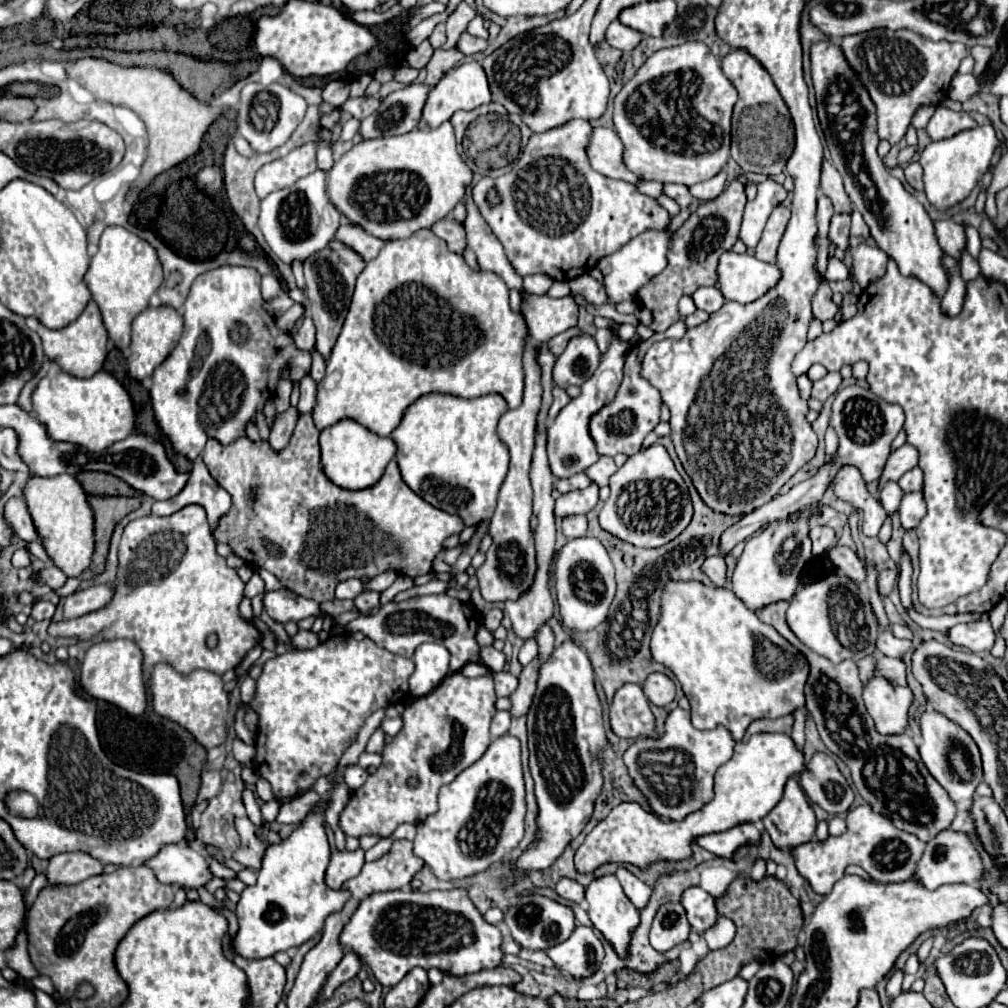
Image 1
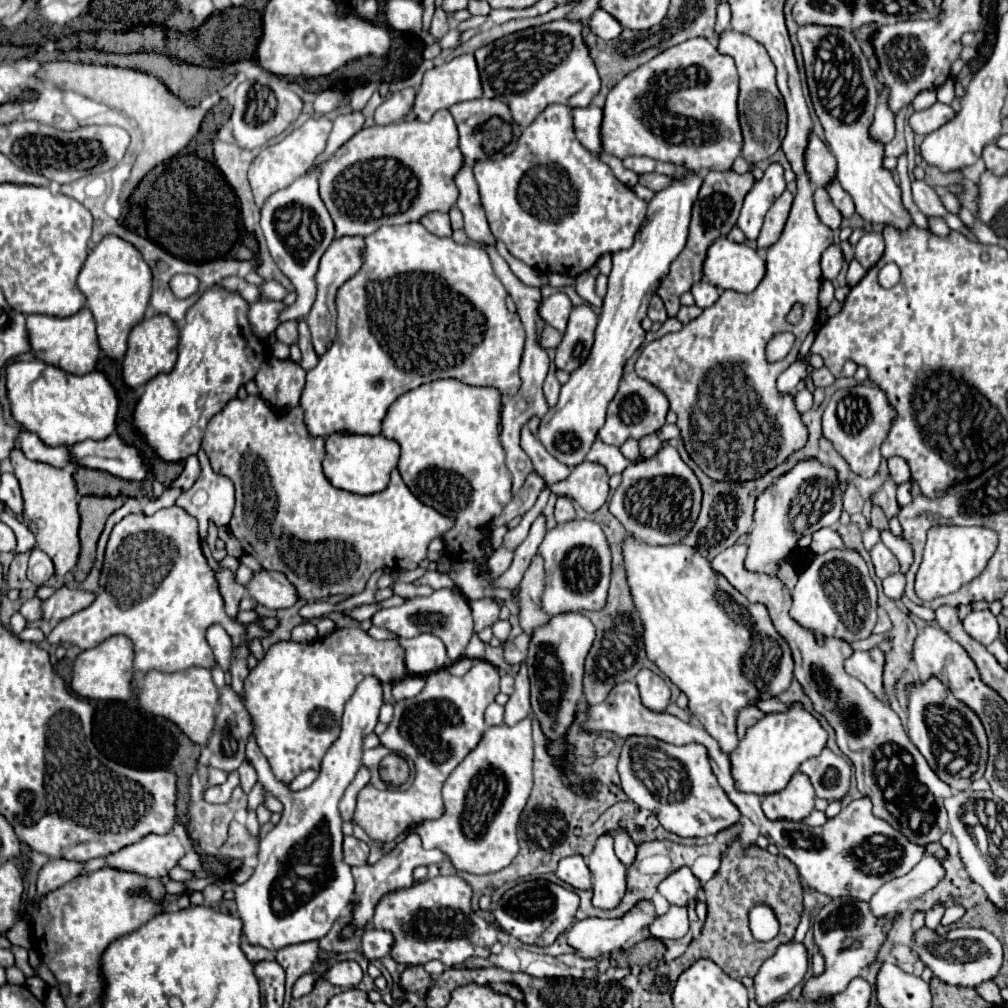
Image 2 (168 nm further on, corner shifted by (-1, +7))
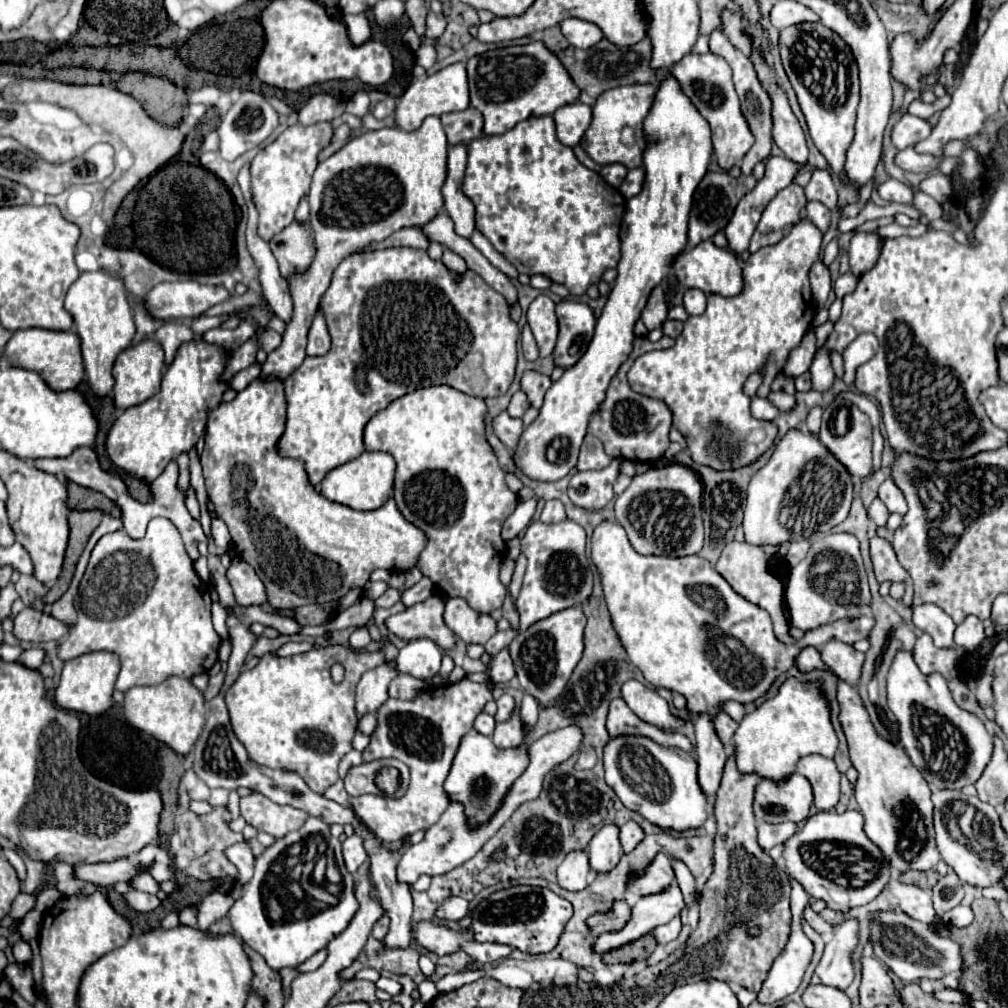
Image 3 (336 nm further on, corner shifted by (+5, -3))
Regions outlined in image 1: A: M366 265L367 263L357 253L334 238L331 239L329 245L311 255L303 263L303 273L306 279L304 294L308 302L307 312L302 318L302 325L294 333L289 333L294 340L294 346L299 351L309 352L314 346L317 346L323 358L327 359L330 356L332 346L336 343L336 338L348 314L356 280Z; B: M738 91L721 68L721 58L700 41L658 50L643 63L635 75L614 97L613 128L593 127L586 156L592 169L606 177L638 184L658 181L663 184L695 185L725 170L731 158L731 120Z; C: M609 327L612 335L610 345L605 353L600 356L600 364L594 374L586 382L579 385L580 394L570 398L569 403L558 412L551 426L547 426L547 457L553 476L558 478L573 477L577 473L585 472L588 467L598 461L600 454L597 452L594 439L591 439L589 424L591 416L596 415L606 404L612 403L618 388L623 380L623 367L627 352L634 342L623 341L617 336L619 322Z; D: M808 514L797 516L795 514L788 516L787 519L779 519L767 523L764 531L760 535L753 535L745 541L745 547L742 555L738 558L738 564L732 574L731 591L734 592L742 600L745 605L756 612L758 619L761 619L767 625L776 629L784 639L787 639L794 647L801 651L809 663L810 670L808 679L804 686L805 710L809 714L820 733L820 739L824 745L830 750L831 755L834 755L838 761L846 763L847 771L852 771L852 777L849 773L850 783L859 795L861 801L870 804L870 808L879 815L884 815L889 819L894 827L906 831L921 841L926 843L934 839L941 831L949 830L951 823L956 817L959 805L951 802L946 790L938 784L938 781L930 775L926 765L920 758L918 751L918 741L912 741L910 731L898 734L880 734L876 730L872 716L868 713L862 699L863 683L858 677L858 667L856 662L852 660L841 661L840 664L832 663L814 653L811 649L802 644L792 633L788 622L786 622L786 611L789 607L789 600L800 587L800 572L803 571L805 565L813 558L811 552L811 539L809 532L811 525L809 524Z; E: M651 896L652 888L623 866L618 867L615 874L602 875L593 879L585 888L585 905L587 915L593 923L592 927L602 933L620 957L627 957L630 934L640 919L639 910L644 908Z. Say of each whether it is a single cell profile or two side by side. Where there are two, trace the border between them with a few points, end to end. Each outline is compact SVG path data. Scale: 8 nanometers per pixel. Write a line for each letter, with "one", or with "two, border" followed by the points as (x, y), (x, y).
A: two, border (307, 312), (315, 328), (315, 345)
B: two, border (613, 127), (622, 144), (623, 164), (642, 180)
C: one
D: two, border (788, 601), (771, 602), (755, 611)
E: two, border (615, 874), (625, 895), (638, 910)

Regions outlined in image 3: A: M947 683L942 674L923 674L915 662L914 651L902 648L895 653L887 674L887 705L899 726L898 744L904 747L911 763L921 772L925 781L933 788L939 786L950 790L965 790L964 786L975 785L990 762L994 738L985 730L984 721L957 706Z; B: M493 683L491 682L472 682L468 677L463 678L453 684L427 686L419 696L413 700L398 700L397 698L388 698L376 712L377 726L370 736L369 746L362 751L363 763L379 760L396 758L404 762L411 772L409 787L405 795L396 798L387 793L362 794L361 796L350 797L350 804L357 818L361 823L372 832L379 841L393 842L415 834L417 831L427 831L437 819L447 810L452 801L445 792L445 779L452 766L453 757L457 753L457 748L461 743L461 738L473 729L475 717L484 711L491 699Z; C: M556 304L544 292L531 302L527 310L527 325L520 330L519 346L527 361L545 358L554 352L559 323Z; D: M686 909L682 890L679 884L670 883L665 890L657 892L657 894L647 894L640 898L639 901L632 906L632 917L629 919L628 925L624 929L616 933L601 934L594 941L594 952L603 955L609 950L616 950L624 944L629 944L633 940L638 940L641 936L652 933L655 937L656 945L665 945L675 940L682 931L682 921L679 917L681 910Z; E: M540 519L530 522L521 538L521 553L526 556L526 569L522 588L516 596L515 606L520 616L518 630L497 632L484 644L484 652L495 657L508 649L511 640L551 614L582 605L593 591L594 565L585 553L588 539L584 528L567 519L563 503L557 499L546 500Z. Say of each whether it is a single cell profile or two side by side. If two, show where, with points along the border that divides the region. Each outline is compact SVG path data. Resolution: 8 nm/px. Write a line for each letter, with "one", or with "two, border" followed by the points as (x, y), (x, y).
A: one
B: one
C: two, border (528, 324), (535, 341), (539, 358)
D: two, border (678, 915), (675, 915), (661, 925), (657, 925), (652, 932)
E: two, border (540, 518), (546, 522), (557, 522), (566, 519)

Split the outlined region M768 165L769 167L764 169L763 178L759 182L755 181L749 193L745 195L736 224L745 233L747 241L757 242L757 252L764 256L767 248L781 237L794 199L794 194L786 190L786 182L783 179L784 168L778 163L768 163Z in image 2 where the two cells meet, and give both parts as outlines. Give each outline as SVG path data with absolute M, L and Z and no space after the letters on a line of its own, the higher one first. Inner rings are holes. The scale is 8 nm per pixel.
M768 163L763 178L755 181L743 201L737 227L745 233L746 240L757 241L764 218L775 200L785 192L784 168L778 163Z
M785 189L785 192L775 200L765 215L761 232L756 241L756 249L759 254L765 256L767 248L770 248L781 237L793 199L794 194Z

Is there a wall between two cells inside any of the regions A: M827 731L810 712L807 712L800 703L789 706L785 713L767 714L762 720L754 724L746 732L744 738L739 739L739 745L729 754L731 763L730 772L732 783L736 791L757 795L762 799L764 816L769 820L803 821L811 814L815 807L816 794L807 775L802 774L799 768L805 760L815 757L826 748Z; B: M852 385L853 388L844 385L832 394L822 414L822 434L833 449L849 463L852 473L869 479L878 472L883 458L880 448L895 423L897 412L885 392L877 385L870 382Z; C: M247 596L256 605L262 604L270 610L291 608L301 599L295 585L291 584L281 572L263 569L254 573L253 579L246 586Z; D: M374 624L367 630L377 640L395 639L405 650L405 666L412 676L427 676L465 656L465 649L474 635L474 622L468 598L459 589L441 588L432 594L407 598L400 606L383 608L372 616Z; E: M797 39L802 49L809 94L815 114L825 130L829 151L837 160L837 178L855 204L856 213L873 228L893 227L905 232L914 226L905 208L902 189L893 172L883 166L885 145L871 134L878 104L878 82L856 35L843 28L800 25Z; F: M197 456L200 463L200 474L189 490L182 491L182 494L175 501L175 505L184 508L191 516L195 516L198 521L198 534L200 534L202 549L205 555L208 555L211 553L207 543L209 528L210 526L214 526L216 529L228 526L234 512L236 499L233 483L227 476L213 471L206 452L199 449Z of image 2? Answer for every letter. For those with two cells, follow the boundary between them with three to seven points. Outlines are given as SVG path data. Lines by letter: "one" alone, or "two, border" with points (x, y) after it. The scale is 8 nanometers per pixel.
A: two, border (798, 771), (779, 791), (764, 795), (761, 798)
B: one
C: one
D: two, border (374, 625), (404, 638), (413, 637), (425, 632), (434, 633), (442, 641), (449, 662)
E: one
F: one

